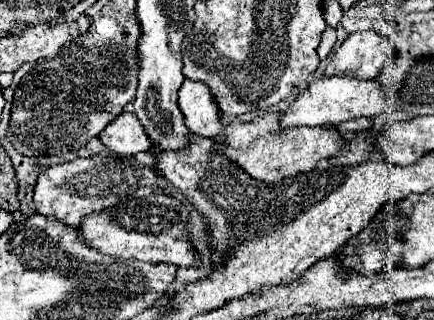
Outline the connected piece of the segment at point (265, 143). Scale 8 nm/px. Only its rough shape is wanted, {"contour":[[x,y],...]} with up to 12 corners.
{"contour":[[280,114],[232,122],[218,152],[276,184],[338,154],[318,126],[278,132]]}

